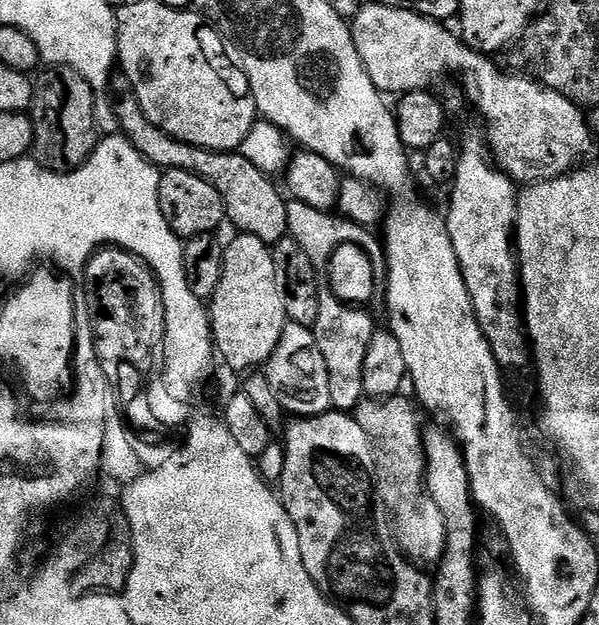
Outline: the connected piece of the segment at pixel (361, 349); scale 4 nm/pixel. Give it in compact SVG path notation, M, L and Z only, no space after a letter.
M335 298L321 299L316 305L316 345L326 362L332 408L345 414L351 413L356 405L365 399L362 362L366 362L366 350L372 341L374 325L371 314L363 310L363 307Z

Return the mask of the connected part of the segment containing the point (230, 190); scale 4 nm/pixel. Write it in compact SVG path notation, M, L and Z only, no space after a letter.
M122 74L117 75L110 85L111 91L117 92L120 97L116 100L116 120L120 123L119 131L124 137L139 150L151 164L163 170L166 168L181 168L187 172L193 172L199 176L204 176L218 190L218 194L222 194L222 202L227 219L232 220L232 224L245 236L253 236L258 238L264 244L269 246L277 244L284 236L288 235L287 228L287 206L289 201L286 199L285 193L272 185L273 177L267 172L258 170L258 166L254 166L254 162L247 160L239 151L234 152L212 152L208 148L195 148L181 140L175 140L170 134L163 132L158 126L154 126L154 122L150 122L150 118L144 116L144 111L136 96L132 92L132 83Z

